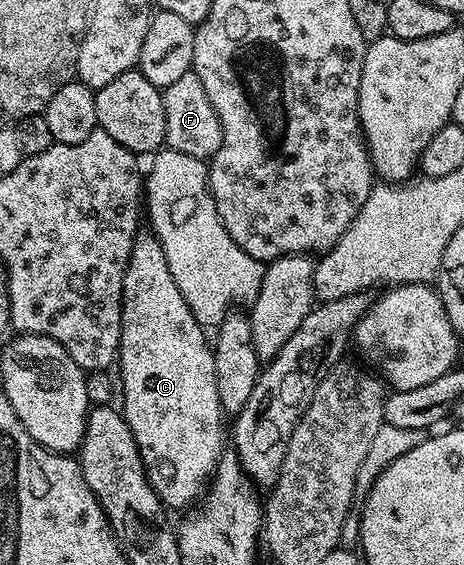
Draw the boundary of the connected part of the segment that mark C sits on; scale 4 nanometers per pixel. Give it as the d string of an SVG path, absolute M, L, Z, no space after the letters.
M151 232L137 233L136 239L132 241L130 260L126 264L126 272L122 280L122 320L120 321L120 353L118 355L120 378L118 374L118 386L122 391L122 398L124 394L122 413L134 440L138 444L138 452L142 456L144 470L148 473L148 482L154 488L156 495L160 497L160 501L172 512L180 509L183 511L185 508L191 507L205 493L212 474L216 471L218 460L226 449L226 426L224 430L226 415L218 400L218 380L214 380L213 347L210 345L210 338L204 334L207 334L205 327L200 326L198 320L194 320L194 312L190 312L186 300L182 300L182 292L178 292L178 284L174 284L174 276L170 276L170 264L166 264L166 252L162 252L162 244Z

